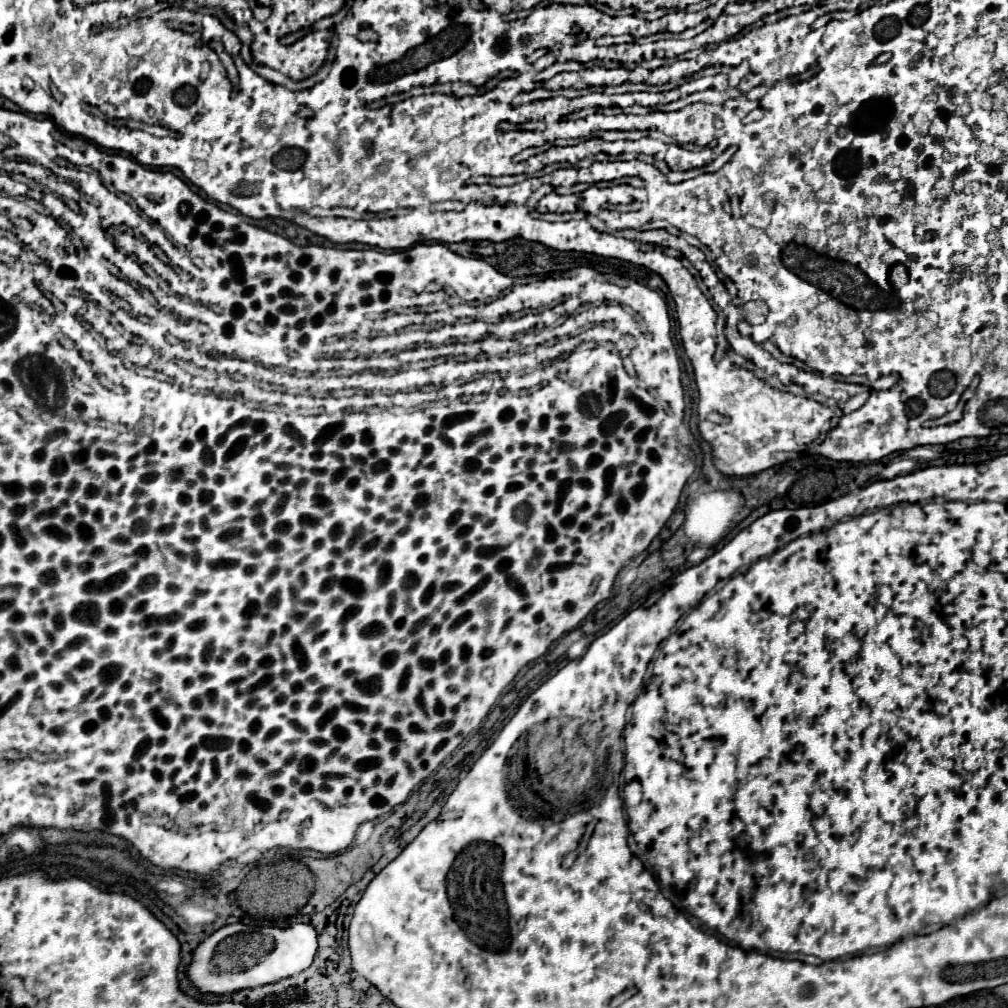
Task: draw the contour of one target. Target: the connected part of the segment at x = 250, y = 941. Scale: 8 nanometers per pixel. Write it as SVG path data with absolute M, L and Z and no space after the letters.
M242 922L224 926L202 940L186 966L186 976L200 994L228 996L246 988L274 984L278 980L300 974L312 964L316 954L316 930L310 924L292 924L290 928L278 926L246 926Z

